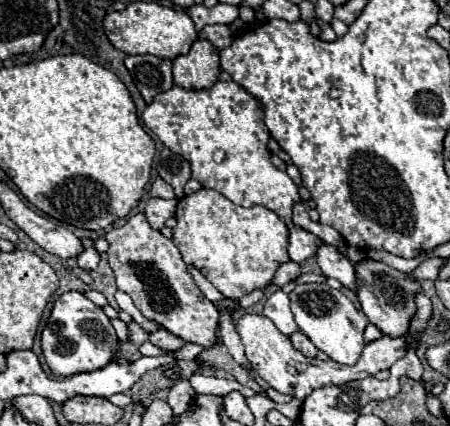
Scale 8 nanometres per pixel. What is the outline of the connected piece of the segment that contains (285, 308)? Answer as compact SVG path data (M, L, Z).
M276 290L274 294L268 296L268 300L264 304L264 316L268 316L276 324L276 328L280 332L284 332L286 336L290 336L292 332L298 330L294 316L290 312L290 298L282 290Z

